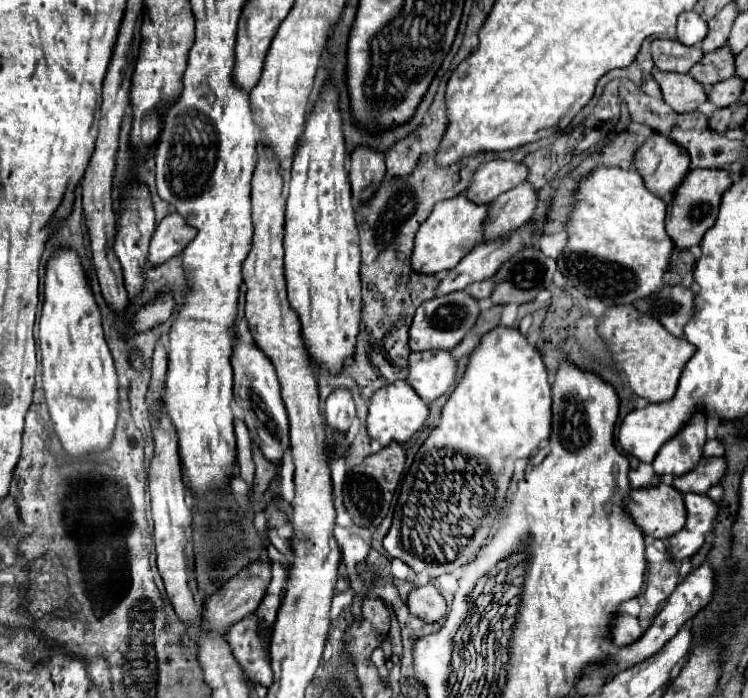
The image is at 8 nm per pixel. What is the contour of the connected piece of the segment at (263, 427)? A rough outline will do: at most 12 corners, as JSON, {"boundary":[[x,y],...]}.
{"boundary":[[236,337],[234,399],[268,461],[282,465],[288,417],[270,359]]}

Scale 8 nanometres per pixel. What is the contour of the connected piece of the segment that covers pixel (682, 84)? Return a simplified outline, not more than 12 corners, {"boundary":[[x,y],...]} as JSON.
{"boundary":[[654,73],[662,99],[678,113],[706,103],[688,73]]}

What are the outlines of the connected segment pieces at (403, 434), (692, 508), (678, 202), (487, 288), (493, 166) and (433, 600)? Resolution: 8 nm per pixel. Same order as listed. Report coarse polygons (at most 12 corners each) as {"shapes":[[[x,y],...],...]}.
{"shapes":[[[406,381],[378,389],[366,417],[370,439],[406,443],[428,405]],[[684,493],[686,525],[668,539],[674,563],[704,545],[718,513],[706,495]],[[694,169],[672,193],[666,231],[678,249],[702,241],[732,179]],[[492,279],[472,283],[466,291],[474,299],[486,299],[494,289]],[[484,161],[466,197],[490,205],[526,181],[528,169],[514,161]],[[432,583],[410,591],[408,609],[428,623],[444,617],[446,601]]]}

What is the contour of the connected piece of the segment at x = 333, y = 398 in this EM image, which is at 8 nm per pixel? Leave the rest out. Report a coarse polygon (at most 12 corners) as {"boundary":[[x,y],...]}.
{"boundary":[[336,389],[326,399],[326,423],[348,433],[356,409],[348,389]]}

